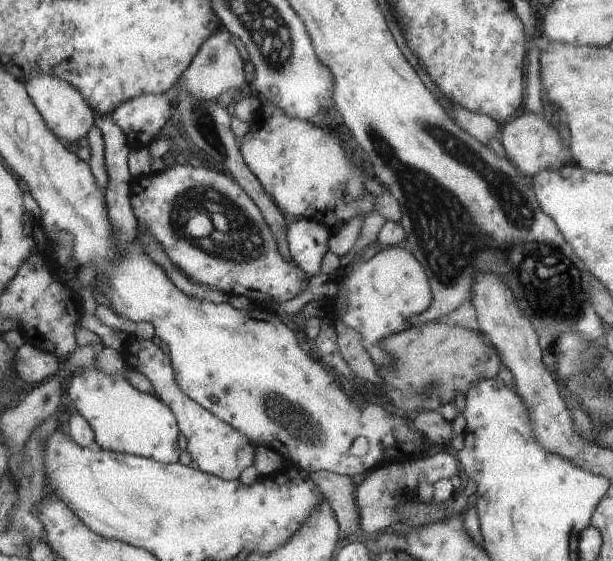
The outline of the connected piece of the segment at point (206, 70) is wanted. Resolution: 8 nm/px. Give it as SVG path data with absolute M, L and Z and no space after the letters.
M222 25L201 44L190 66L183 72L182 88L192 97L198 97L200 101L217 102L216 99L222 92L230 88L241 90L242 86L248 86L244 76L244 61L240 58L234 43L230 41L230 36L229 30Z

